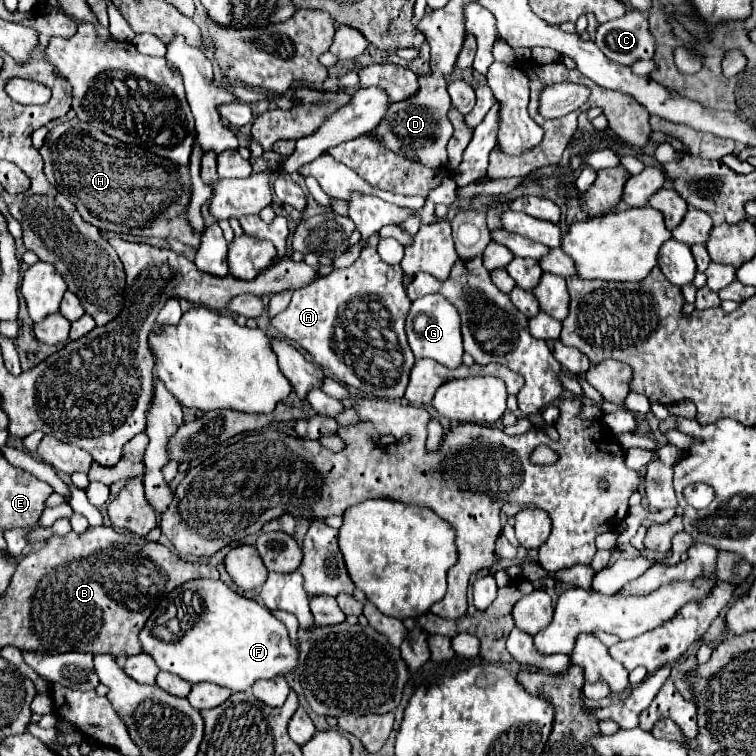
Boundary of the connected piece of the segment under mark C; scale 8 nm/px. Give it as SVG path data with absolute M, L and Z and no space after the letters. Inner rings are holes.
M637 9L599 25L595 45L621 65L633 65L635 61L653 59L655 55L655 39L649 31L647 15Z

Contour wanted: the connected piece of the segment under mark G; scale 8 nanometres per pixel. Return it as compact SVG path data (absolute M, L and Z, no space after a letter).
M425 295L423 299L413 301L411 311L407 315L407 339L415 359L429 357L439 361L445 367L459 367L463 357L463 341L461 341L461 321L457 309L443 295Z

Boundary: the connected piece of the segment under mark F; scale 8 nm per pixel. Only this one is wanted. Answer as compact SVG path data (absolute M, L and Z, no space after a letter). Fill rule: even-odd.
M193 579L173 591L165 609L157 609L141 629L141 645L161 671L175 673L189 683L215 683L231 691L247 691L257 679L275 679L293 673L297 649L289 643L287 627L267 607L241 597L219 579ZM189 625L193 633L189 633Z

